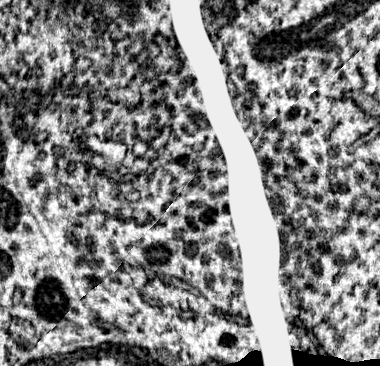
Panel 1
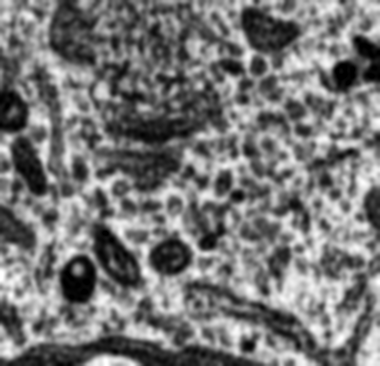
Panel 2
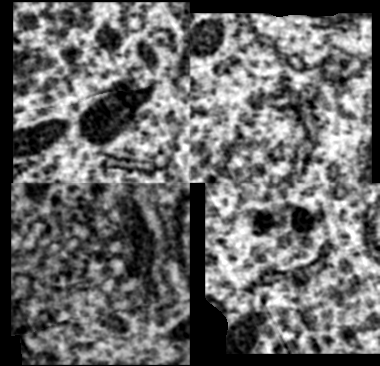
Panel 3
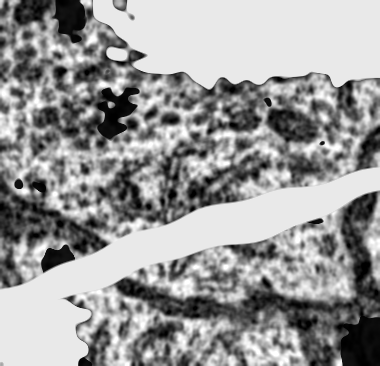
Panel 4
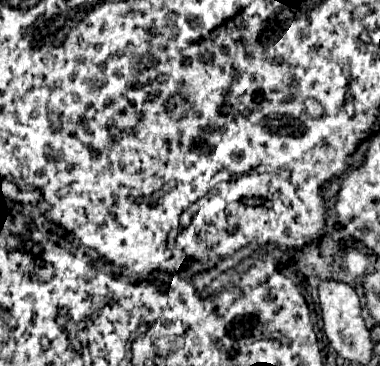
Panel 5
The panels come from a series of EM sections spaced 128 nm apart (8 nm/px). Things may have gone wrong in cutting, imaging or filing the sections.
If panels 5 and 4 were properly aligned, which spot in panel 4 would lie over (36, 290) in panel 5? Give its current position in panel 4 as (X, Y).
(32, 260)

